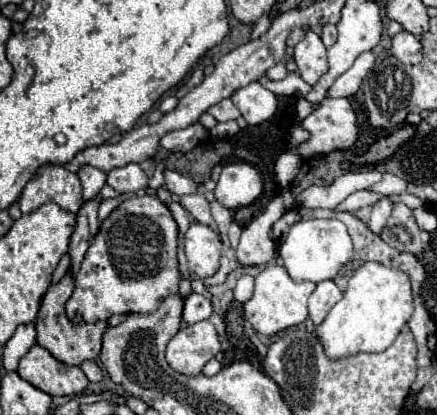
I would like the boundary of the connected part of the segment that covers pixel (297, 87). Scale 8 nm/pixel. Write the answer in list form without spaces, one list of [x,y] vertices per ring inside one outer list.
[[[295,72],[295,74],[289,74],[287,78],[279,80],[279,82],[271,82],[267,80],[265,76],[261,78],[261,84],[271,90],[273,94],[277,96],[297,96],[297,98],[303,98],[311,92],[311,86],[307,82],[303,82],[303,78]]]

